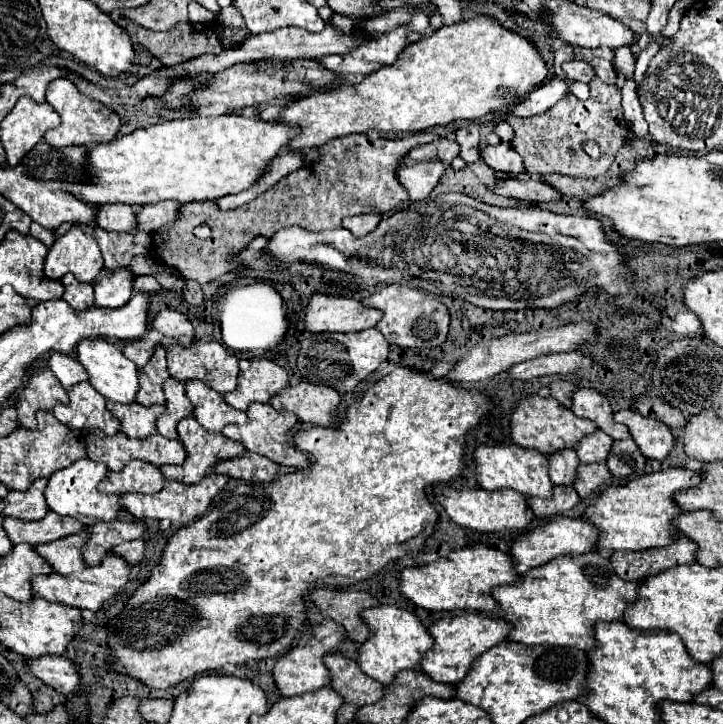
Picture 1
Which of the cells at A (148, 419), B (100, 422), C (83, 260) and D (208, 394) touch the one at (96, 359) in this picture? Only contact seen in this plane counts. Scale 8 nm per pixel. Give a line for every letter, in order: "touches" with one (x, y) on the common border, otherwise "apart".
A: touches (120, 402)
B: touches (97, 390)
C: apart
D: apart

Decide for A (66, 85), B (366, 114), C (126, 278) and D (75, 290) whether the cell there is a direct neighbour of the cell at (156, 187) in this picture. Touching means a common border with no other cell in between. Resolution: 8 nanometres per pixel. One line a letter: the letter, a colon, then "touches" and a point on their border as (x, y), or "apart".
A: touches (101, 142)
B: touches (294, 125)
C: apart
D: apart

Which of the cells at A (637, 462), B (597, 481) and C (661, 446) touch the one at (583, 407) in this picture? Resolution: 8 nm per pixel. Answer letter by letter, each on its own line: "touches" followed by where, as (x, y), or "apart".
A: touches (622, 438)
B: apart
C: touches (622, 424)

